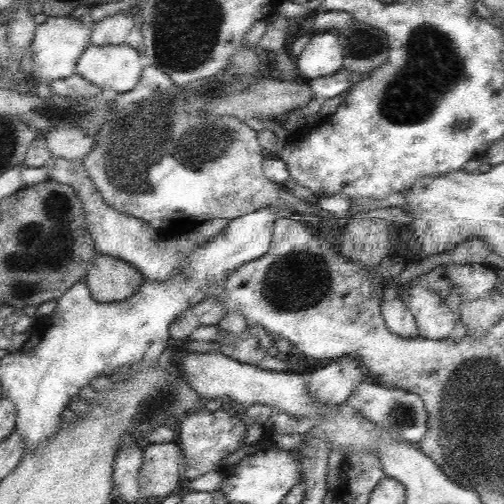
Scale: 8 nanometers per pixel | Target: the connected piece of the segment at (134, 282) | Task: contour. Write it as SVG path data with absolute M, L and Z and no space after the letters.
M96 254L84 281L94 300L116 302L138 292L145 280L133 264L107 254Z

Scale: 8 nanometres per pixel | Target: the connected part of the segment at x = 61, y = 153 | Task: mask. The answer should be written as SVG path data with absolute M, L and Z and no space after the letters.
M73 124L52 128L43 135L51 157L64 158L66 161L85 158L92 150L96 137L94 133L86 133Z

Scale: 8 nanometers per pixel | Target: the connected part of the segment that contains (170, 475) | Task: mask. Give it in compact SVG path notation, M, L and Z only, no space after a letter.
M176 442L142 445L142 466L138 472L141 499L164 498L182 490L181 448Z

